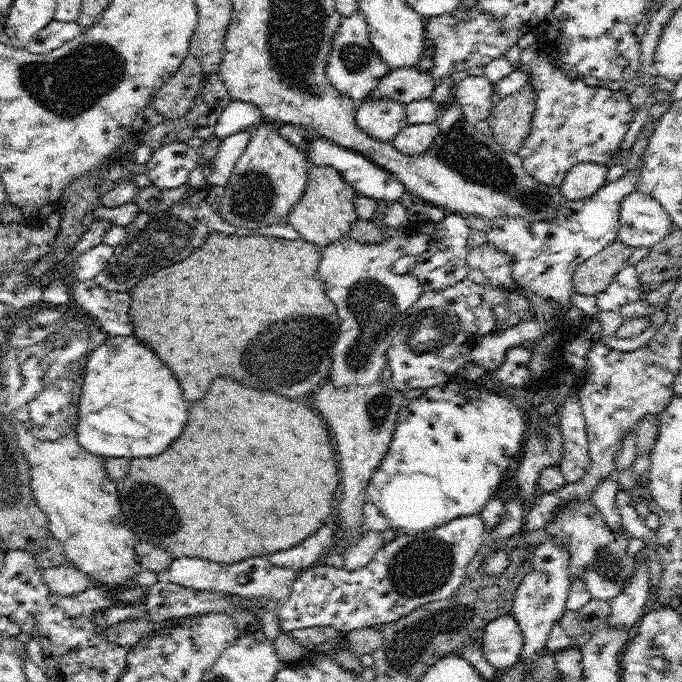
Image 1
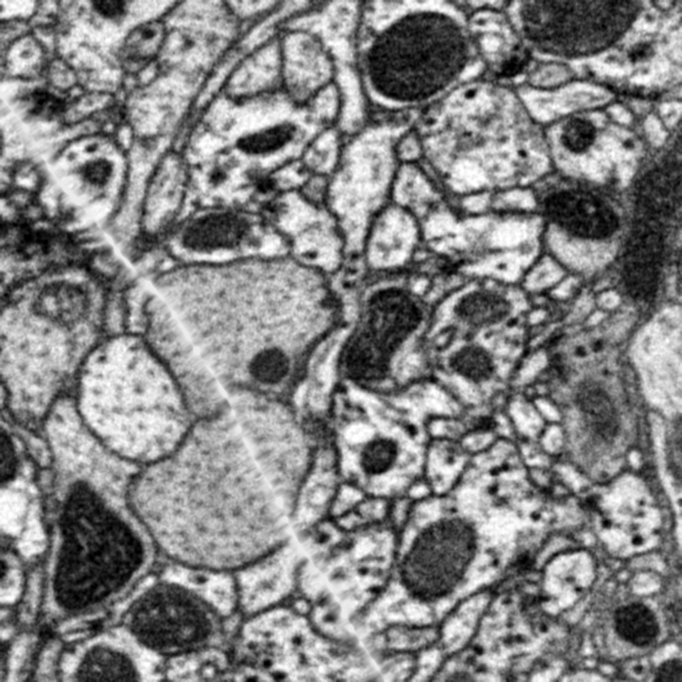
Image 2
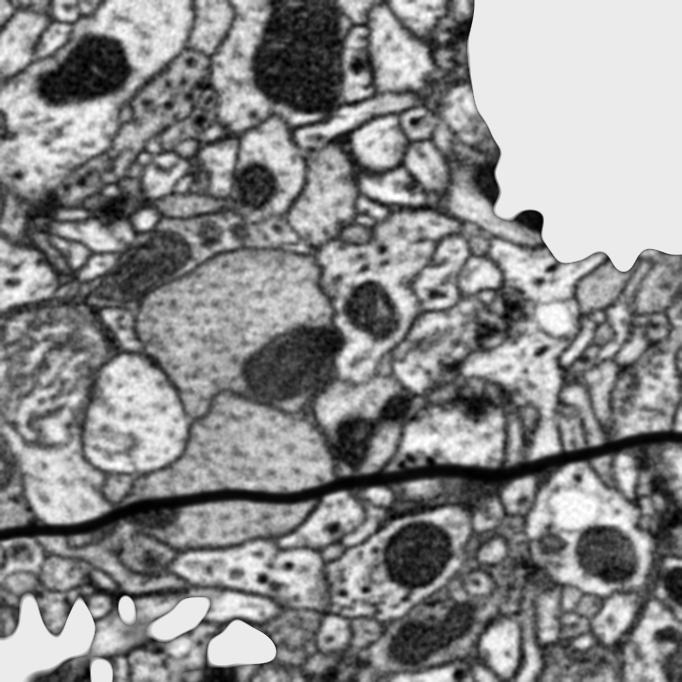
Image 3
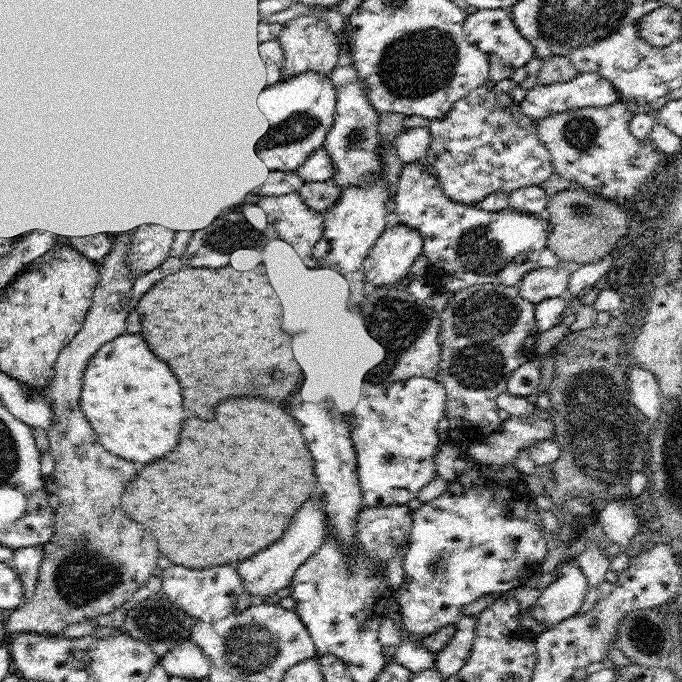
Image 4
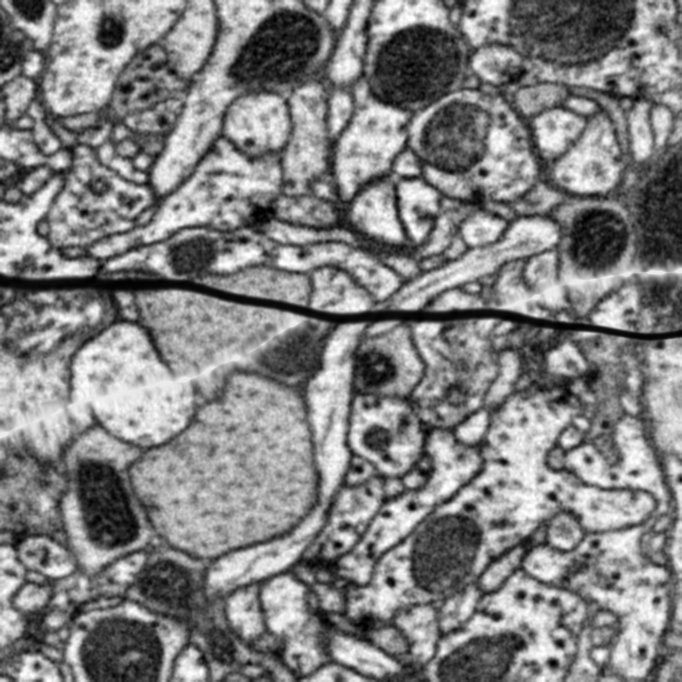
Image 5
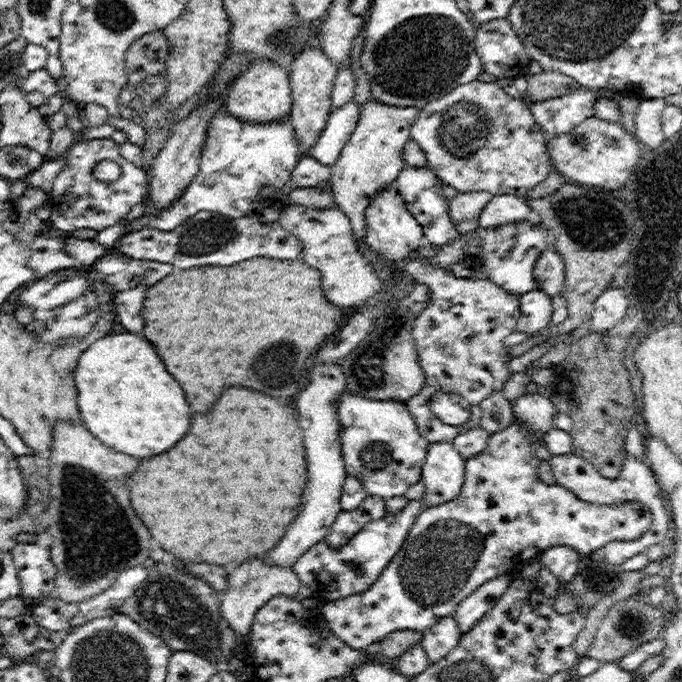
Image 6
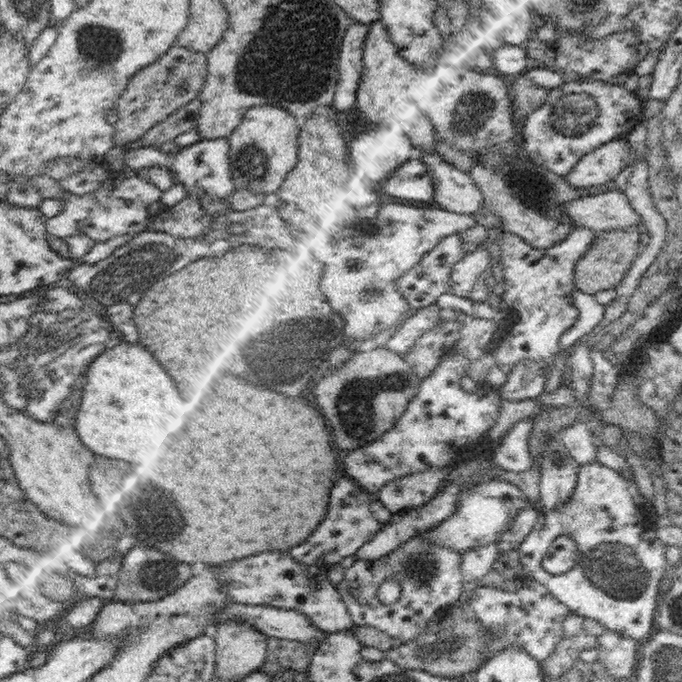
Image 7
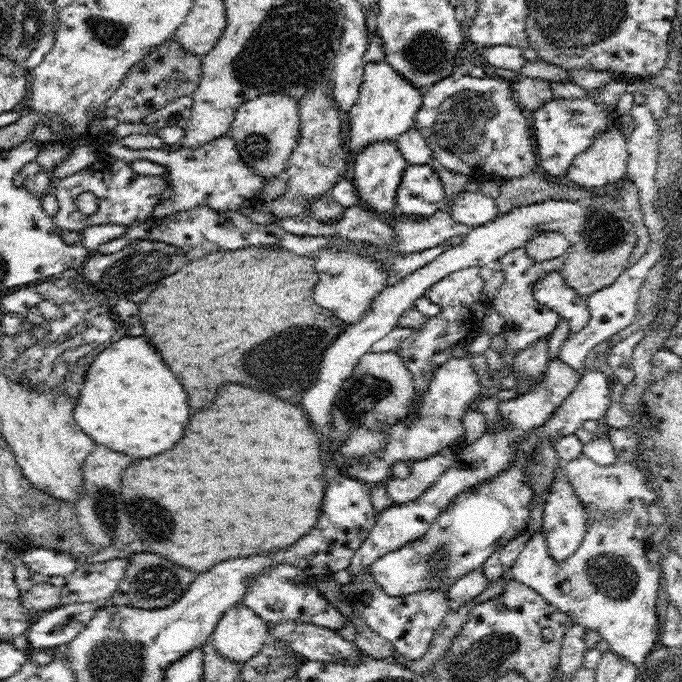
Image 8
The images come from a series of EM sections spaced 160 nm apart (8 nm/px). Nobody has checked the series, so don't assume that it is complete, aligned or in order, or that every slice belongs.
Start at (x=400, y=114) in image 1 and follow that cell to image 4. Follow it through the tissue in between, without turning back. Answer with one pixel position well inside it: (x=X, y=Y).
(x=389, y=262)

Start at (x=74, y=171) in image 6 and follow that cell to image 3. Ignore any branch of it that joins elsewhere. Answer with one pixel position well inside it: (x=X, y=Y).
(x=110, y=231)

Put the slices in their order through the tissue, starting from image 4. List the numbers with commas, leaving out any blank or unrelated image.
4, 2, 6, 5, 8, 7, 3, 1

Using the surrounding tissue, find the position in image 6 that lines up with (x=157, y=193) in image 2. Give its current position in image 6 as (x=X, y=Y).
(x=159, y=196)

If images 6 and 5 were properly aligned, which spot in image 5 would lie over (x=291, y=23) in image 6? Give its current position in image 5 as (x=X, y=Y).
(x=285, y=30)

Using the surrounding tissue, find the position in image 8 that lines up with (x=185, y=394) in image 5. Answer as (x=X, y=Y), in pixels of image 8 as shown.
(x=179, y=407)

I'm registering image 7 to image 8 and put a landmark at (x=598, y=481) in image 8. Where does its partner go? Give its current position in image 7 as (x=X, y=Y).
(x=601, y=477)

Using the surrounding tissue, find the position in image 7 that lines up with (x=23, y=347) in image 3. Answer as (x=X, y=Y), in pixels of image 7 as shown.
(x=18, y=338)

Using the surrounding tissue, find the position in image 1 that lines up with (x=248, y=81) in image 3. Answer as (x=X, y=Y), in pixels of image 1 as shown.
(x=247, y=76)

